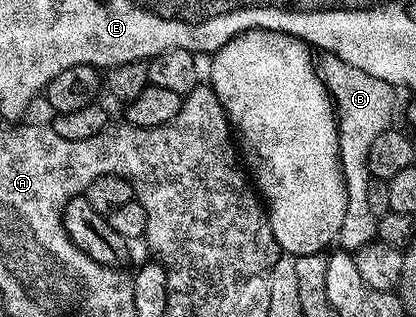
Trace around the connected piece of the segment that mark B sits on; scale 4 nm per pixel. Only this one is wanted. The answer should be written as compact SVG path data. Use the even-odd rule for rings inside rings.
M321 54L318 59L318 70L324 88L332 96L340 146L340 168L344 174L346 207L338 243L343 250L354 252L377 238L378 216L370 213L370 205L366 201L366 189L370 178L368 153L374 137L378 137L378 133L389 130L391 123L388 122L392 119L392 106L396 103L395 97L392 96L395 95L394 88L386 81L378 81L378 77L370 77L370 73L362 73L362 69L356 69L354 65L334 55Z

